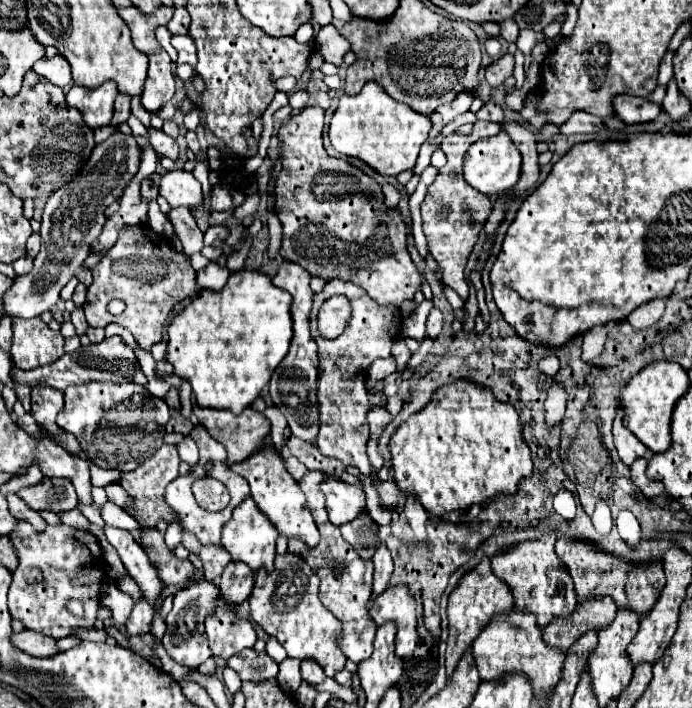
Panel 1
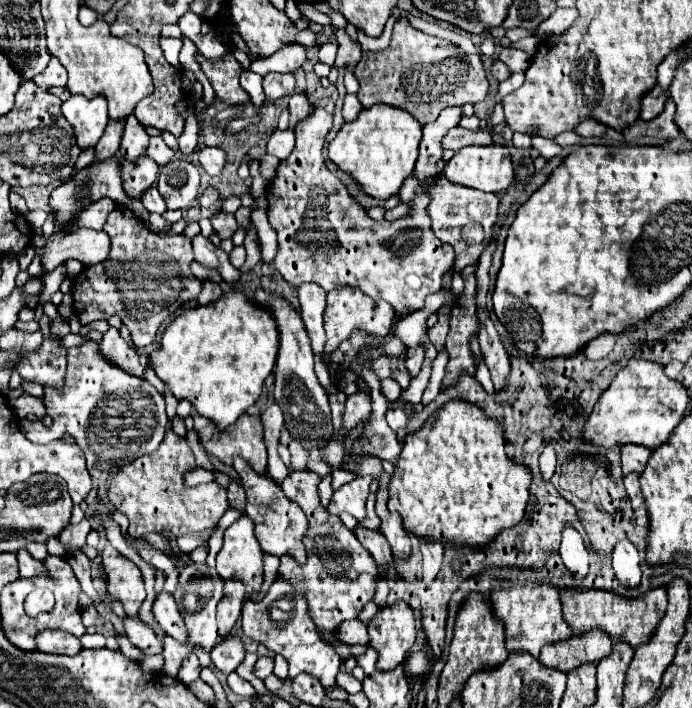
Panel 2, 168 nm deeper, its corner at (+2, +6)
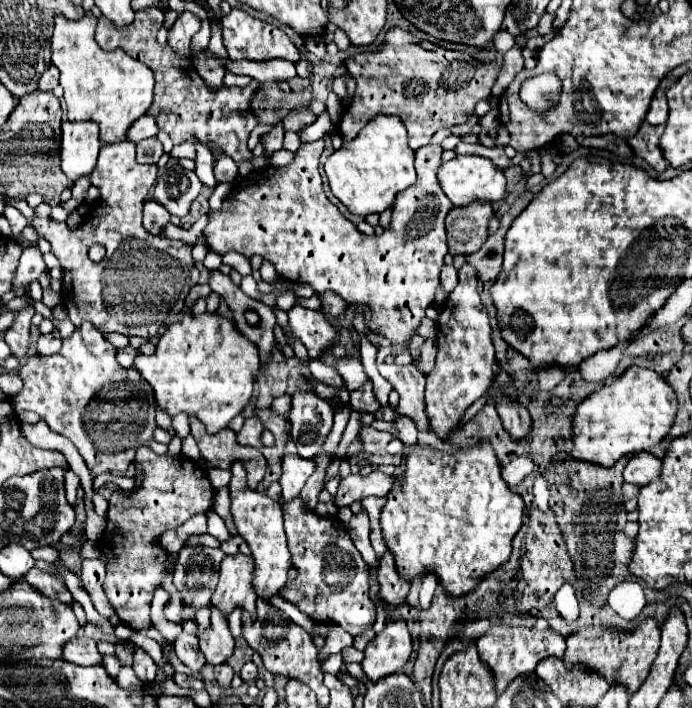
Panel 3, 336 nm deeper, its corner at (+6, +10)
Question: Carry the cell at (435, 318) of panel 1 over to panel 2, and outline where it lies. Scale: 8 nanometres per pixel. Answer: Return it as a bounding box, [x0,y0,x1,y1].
[405,348,423,378]

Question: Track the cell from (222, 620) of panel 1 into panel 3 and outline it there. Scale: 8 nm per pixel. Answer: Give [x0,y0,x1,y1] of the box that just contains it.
[215,664,233,686]

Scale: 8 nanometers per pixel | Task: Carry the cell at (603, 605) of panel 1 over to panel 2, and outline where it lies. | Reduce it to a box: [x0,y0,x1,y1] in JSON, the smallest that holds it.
[539,630,611,674]

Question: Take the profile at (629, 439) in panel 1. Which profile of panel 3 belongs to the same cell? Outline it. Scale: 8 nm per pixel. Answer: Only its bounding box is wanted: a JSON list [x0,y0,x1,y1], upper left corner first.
[623,452,661,484]

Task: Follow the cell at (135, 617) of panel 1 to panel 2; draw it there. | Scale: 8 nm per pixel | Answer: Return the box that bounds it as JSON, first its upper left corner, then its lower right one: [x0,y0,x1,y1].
[125,616,163,654]

